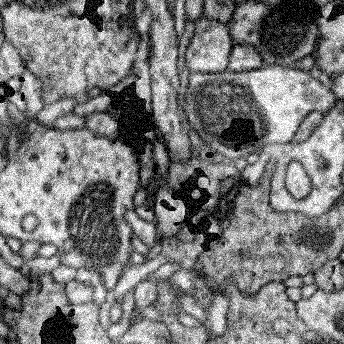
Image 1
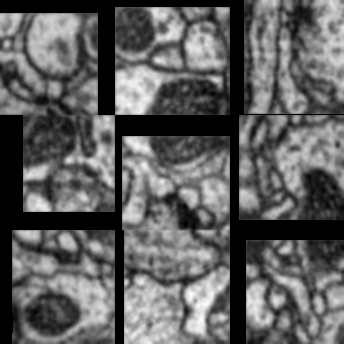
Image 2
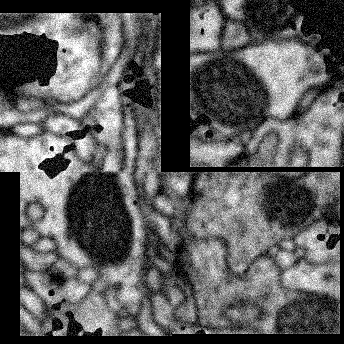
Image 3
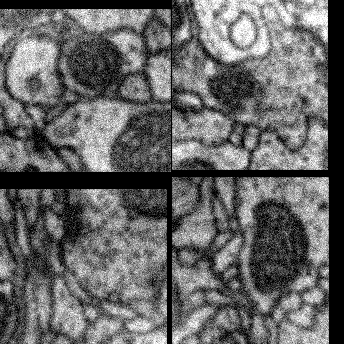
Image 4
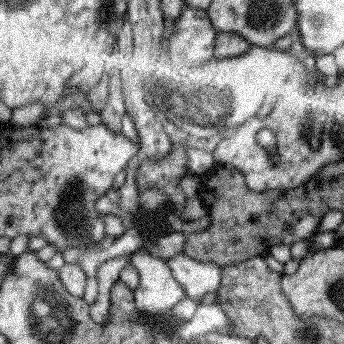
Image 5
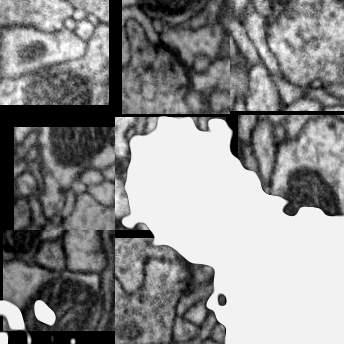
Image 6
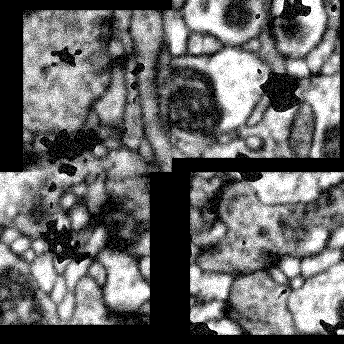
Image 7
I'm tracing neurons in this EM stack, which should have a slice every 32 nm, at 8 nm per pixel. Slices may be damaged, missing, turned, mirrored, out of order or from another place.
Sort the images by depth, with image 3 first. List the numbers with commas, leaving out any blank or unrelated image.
3, 6, 4, 1, 2, 5, 7

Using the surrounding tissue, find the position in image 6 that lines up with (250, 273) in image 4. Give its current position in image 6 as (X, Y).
(52, 139)

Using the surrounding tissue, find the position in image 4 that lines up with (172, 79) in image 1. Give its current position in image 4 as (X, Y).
(32, 287)

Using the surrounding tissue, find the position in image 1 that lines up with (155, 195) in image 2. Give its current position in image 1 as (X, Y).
(259, 182)

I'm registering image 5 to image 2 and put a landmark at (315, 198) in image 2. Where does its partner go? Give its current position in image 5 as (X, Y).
(80, 202)

